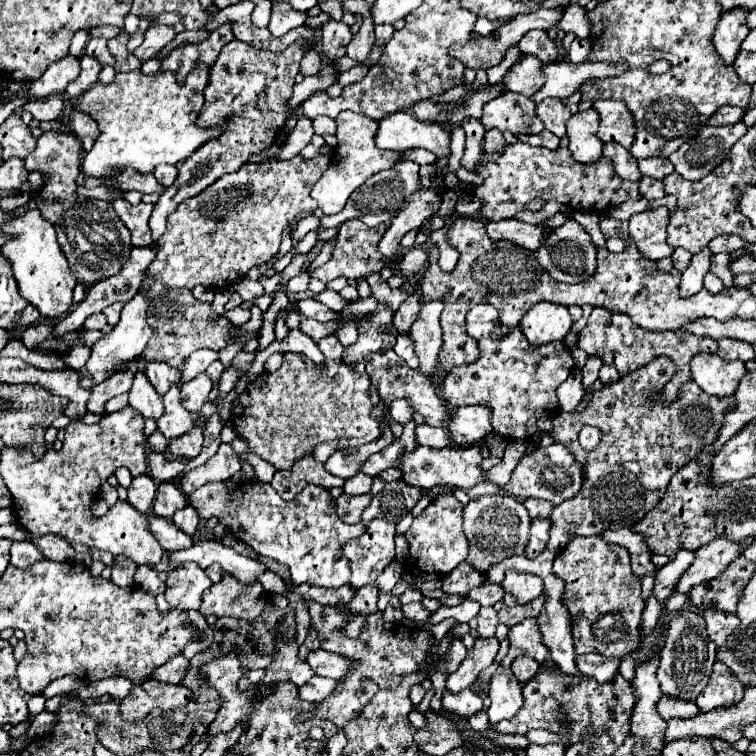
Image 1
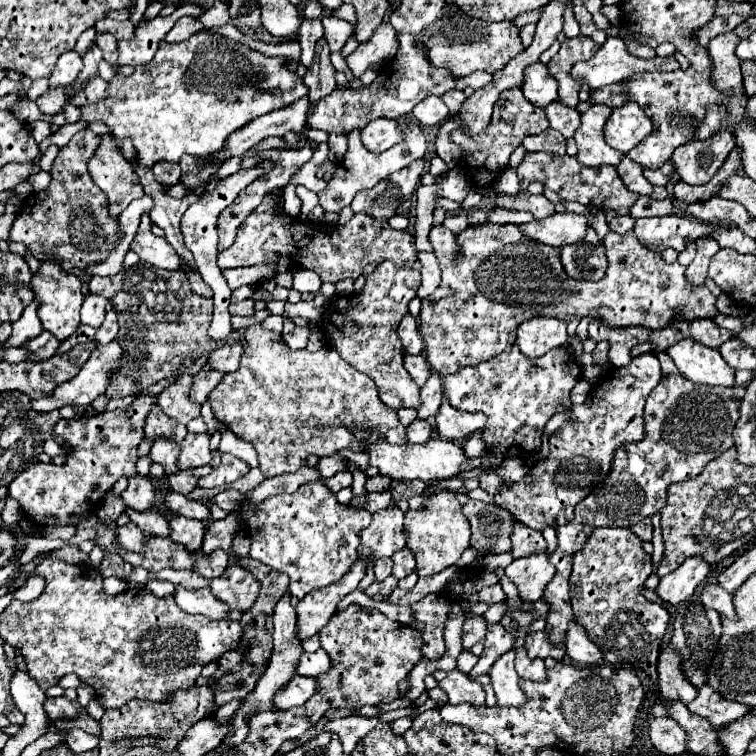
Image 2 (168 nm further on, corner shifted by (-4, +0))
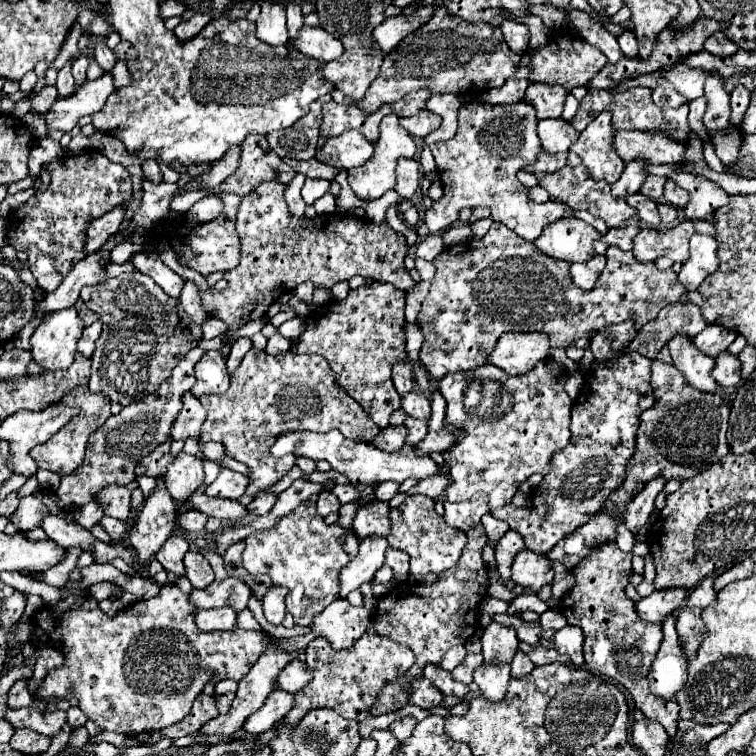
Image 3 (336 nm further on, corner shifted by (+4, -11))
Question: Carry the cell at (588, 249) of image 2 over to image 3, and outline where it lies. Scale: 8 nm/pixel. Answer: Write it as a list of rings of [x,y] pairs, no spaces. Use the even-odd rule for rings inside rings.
[[[596,255],[588,263],[574,263],[570,267],[572,283],[578,285],[580,289],[592,289],[594,283],[598,281],[598,277],[600,277],[604,265],[606,265],[606,257],[604,255]]]

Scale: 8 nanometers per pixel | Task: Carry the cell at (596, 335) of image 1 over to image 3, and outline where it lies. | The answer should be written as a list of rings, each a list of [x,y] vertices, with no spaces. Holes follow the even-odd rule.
[[[706,325],[702,333],[698,333],[692,341],[694,345],[708,357],[716,357],[728,349],[728,345],[736,339],[736,331],[726,331],[718,325]]]

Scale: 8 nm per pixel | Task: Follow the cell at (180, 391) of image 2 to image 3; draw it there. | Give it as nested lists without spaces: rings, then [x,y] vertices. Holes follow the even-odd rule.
[[[186,393],[184,395],[184,409],[172,427],[172,439],[198,437],[204,421],[206,421],[206,409],[192,393]]]

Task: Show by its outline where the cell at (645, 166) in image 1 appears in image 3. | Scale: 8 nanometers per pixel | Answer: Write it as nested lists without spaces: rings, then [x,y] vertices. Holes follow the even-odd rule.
[[[648,175],[640,193],[654,199],[654,201],[660,201],[662,199],[662,191],[664,191],[664,183],[666,183],[666,177],[656,177],[656,175]]]

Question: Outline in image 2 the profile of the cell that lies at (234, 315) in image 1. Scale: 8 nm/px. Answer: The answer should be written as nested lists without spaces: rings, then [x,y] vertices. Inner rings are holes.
[[[252,324],[246,330],[248,348],[242,354],[240,368],[236,372],[228,372],[220,384],[210,392],[210,406],[214,414],[222,420],[222,424],[232,430],[238,438],[250,442],[260,456],[260,470],[266,478],[296,472],[306,464],[310,454],[330,456],[340,450],[362,452],[364,444],[356,436],[352,436],[350,428],[370,432],[370,440],[384,438],[390,444],[406,444],[406,428],[398,422],[398,416],[392,408],[386,408],[378,396],[378,388],[366,374],[354,370],[348,362],[340,358],[340,354],[326,346],[320,352],[308,350],[288,350],[282,336],[278,332],[262,330],[260,324]]]

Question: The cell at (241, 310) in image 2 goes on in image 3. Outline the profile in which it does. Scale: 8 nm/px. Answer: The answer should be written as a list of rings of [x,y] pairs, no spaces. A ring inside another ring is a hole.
[[[208,317],[202,325],[202,339],[214,339],[226,331],[226,325],[222,325],[218,319]]]

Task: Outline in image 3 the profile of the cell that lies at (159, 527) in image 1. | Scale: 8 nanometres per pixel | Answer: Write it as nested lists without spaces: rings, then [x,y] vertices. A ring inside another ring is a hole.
[[[102,517],[98,525],[112,537],[112,543],[120,541],[122,535],[126,535],[126,531],[130,529],[124,521],[118,521],[118,519],[114,519],[114,517]]]

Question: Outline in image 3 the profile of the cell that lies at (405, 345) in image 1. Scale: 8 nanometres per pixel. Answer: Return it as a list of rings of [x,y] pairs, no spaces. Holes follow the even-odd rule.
[[[410,391],[410,395],[404,395],[402,409],[414,419],[430,419],[430,401],[424,393]]]

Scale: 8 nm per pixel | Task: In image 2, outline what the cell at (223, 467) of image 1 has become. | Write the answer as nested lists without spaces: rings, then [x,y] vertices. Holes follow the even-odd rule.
[[[222,454],[222,462],[218,468],[214,468],[208,476],[198,480],[198,488],[226,488],[240,476],[244,476],[250,468],[246,466],[244,460],[232,456],[232,454]]]

